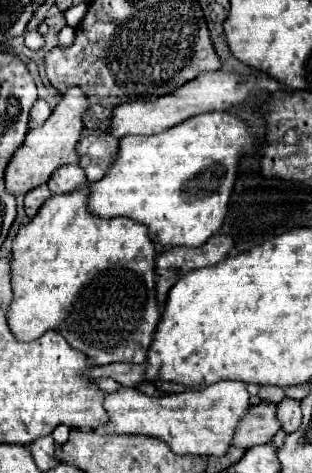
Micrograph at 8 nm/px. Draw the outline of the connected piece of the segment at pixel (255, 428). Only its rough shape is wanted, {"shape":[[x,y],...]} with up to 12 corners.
{"shape":[[260,402],[240,420],[232,444],[266,444],[280,430],[274,402]]}

